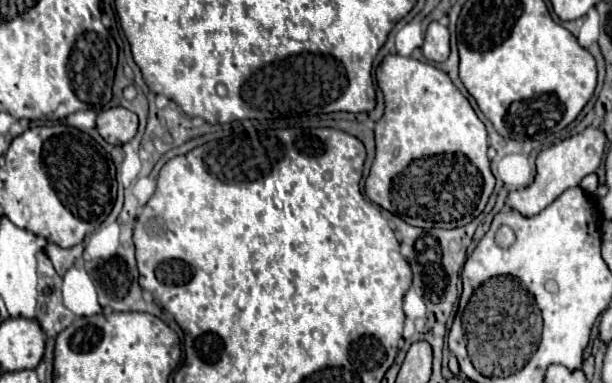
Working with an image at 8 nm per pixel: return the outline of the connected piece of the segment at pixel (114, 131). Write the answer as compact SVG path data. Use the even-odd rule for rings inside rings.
M122 106L108 108L98 114L96 128L100 128L100 136L114 146L122 146L130 142L138 130L138 116Z

